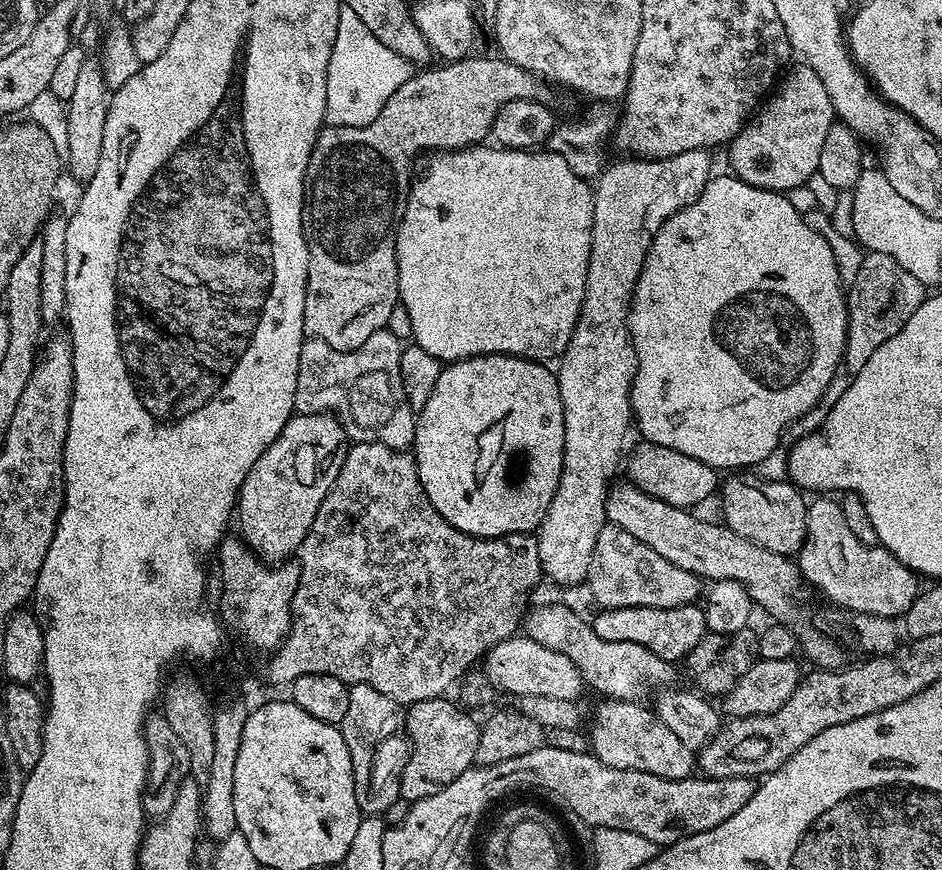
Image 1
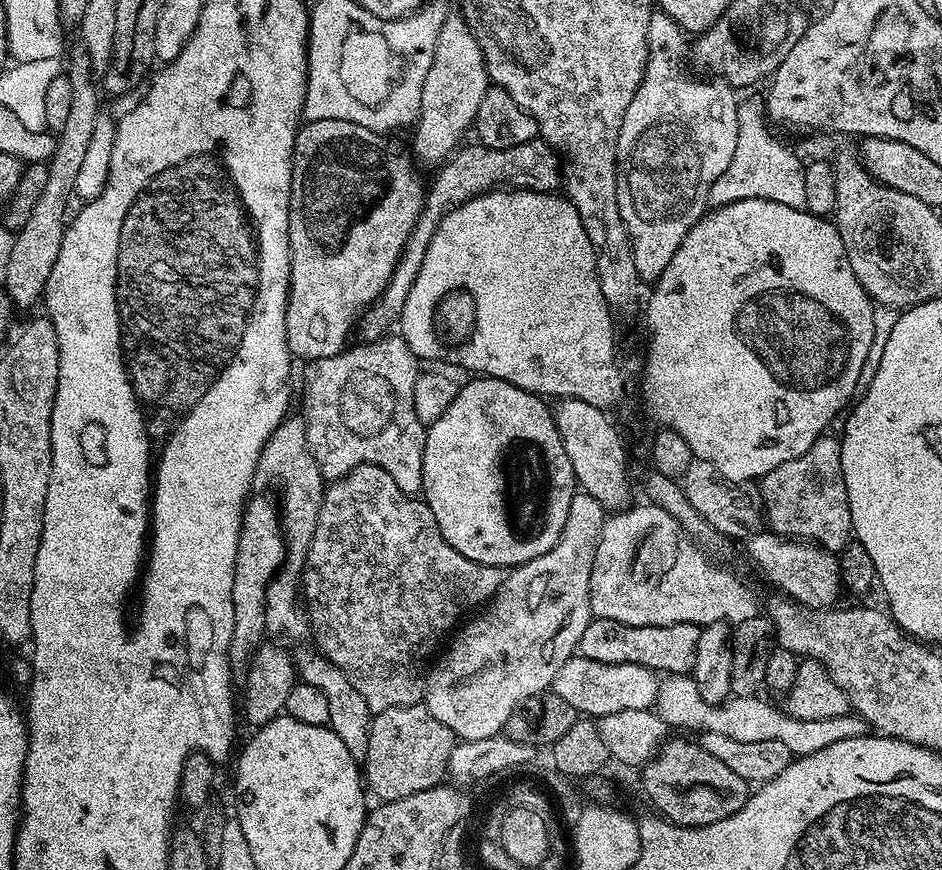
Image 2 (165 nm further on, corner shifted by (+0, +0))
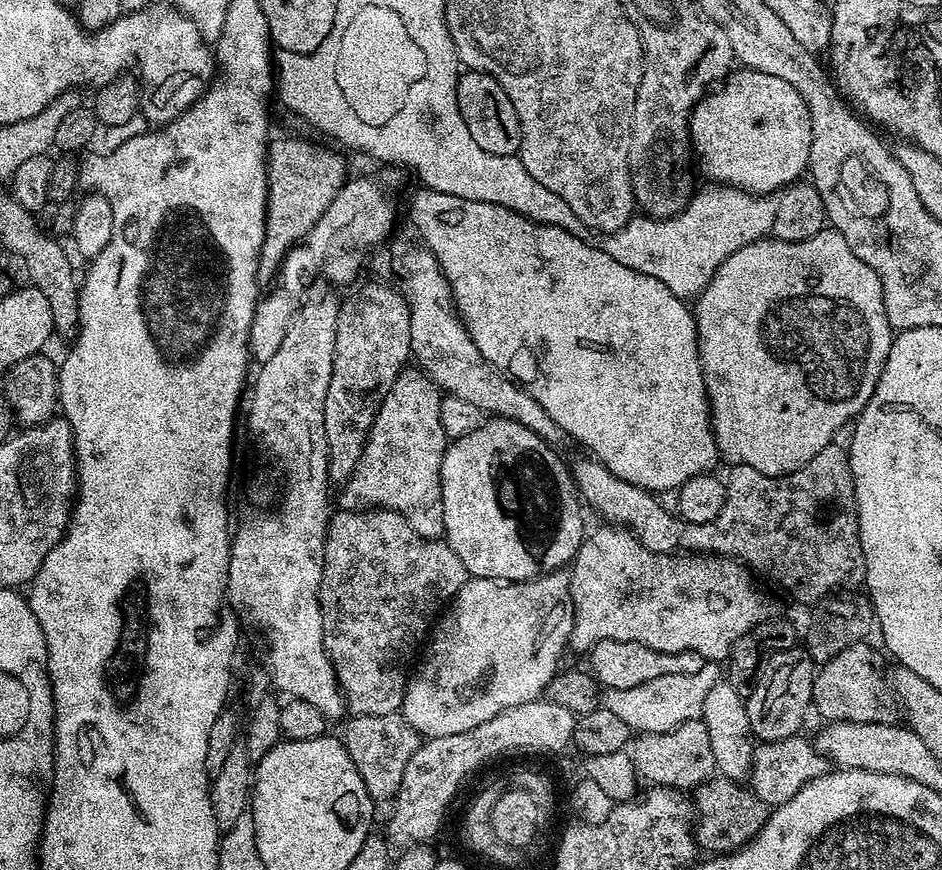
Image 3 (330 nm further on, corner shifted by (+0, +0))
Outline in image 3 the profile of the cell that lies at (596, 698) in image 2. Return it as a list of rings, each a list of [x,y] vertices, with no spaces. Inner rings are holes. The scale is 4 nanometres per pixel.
[[[705,662],[698,674],[666,674],[666,678],[653,678],[642,686],[630,686],[630,690],[607,689],[602,696],[602,706],[610,714],[618,714],[633,733],[669,732],[691,720],[703,717],[704,703],[710,690],[721,679],[715,663]]]

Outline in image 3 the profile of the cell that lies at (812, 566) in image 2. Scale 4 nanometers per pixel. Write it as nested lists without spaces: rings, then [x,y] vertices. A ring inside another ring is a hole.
[[[600,526],[596,533],[589,535],[576,552],[576,559],[570,565],[570,575],[572,578],[572,605],[574,606],[574,626],[572,627],[572,639],[570,641],[571,651],[587,654],[592,651],[592,647],[598,642],[607,640],[617,640],[618,642],[642,642],[642,646],[650,646],[652,650],[662,650],[663,652],[697,652],[702,654],[705,662],[727,661],[729,652],[732,651],[734,642],[742,638],[758,624],[763,624],[765,620],[773,615],[772,608],[768,605],[766,597],[760,593],[758,585],[752,581],[753,573],[739,560],[733,560],[727,556],[715,554],[669,554],[666,552],[655,552],[644,545],[635,534],[627,528],[619,526]]]

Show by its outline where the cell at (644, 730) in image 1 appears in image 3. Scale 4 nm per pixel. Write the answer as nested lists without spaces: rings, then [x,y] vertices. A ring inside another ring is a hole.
[[[719,774],[695,789],[694,796],[696,796],[696,804],[694,800],[696,842],[703,847],[705,844],[712,854],[735,852],[737,848],[754,839],[768,820],[769,805],[763,804],[751,787],[728,780]]]

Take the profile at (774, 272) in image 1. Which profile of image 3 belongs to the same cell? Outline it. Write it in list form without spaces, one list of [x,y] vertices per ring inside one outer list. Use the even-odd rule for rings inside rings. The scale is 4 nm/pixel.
[[[825,230],[800,242],[786,242],[775,238],[763,238],[742,246],[726,258],[709,279],[703,293],[694,300],[696,329],[700,339],[700,361],[704,371],[704,381],[708,391],[708,406],[712,409],[712,428],[716,432],[716,448],[721,457],[729,460],[729,465],[745,464],[762,470],[762,474],[785,476],[810,462],[827,444],[833,443],[844,427],[855,421],[861,410],[870,402],[878,386],[878,378],[890,354],[894,329],[886,318],[886,306],[882,294],[882,282],[850,245],[846,238],[835,230]]]

